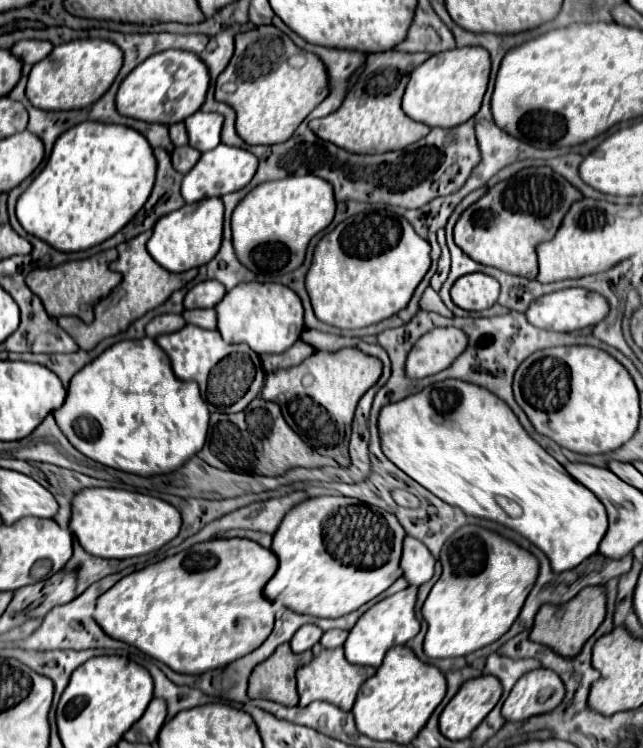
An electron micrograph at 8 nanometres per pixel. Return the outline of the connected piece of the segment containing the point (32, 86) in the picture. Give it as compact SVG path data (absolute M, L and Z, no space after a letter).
M81 38L81 40L71 40L65 44L59 44L53 48L53 52L49 56L45 56L41 62L37 62L33 66L29 80L27 80L27 98L33 106L37 106L41 110L85 108L85 106L93 104L95 100L99 100L99 96L103 96L103 92L107 92L107 88L113 84L115 76L119 74L121 64L123 64L123 52L119 52L119 48L115 48L115 44L111 44L109 40Z

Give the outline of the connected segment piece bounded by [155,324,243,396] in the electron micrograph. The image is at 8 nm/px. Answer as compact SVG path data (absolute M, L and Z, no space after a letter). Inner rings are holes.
M187 324L185 328L181 328L179 332L173 334L163 334L157 336L155 342L163 348L163 352L171 358L171 366L173 372L179 380L195 380L201 388L201 394L205 396L205 388L207 388L207 376L211 372L211 368L225 356L229 356L231 352L243 352L243 344L227 344L223 342L221 334L217 330L203 330L199 326Z

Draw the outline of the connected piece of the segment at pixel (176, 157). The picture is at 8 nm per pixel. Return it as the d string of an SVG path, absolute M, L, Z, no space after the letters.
M183 146L183 148L175 148L173 154L171 154L171 160L173 160L173 168L179 170L181 174L187 174L199 160L201 152L191 148L191 146Z

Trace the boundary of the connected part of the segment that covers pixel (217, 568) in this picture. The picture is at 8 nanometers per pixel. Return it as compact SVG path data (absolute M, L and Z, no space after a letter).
M217 538L217 540L209 540L209 542L201 542L201 544L195 544L191 550L185 550L185 552L179 552L175 556L169 556L161 562L155 562L151 566L145 566L143 570L137 570L137 572L131 572L129 576L121 578L113 588L109 588L105 594L99 596L97 600L97 610L95 610L95 622L115 640L121 640L121 642L127 642L135 648L139 648L141 652L145 652L147 656L167 664L171 670L179 672L179 674L203 674L207 670L213 670L213 668L219 668L219 666L227 666L231 664L233 660L249 654L251 650L259 648L263 644L263 640L271 634L273 630L273 620L275 620L275 612L271 608L271 602L263 596L263 586L267 584L267 580L275 574L277 570L277 556L259 546L257 542L253 540L247 540L247 538Z

